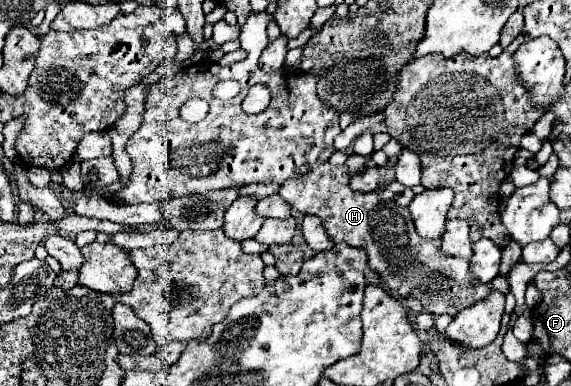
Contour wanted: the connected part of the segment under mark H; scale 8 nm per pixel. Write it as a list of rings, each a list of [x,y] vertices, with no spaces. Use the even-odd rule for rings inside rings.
[[[330,163],[318,165],[304,177],[284,181],[278,195],[304,215],[316,215],[322,219],[334,243],[348,243],[364,249],[370,269],[376,271],[384,283],[384,289],[398,299],[414,297],[422,303],[430,315],[458,315],[462,309],[486,299],[492,293],[490,283],[482,283],[470,273],[470,261],[446,255],[440,239],[424,239],[416,233],[414,221],[408,209],[398,207],[394,201],[380,199],[376,193],[362,193],[350,189],[348,167],[334,167]]]

